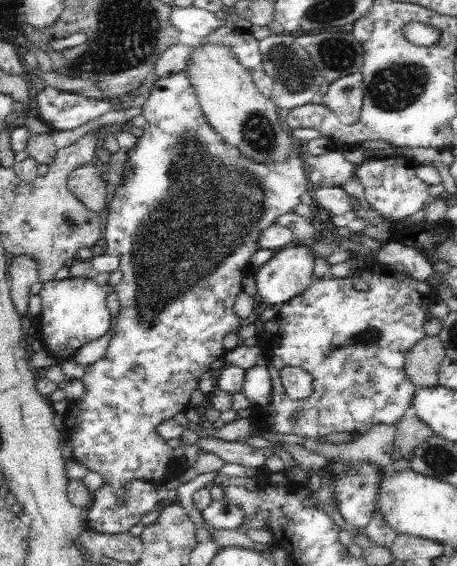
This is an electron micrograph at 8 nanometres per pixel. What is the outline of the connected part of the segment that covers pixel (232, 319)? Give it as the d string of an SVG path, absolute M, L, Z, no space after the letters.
M185 70L168 78L155 80L149 99L143 106L142 115L146 120L145 132L137 140L135 147L126 152L128 158L122 170L122 181L119 188L116 188L115 196L110 196L111 204L108 204L108 209L105 212L107 217L105 234L102 234L103 238L107 238L105 240L107 248L104 248L104 252L118 256L120 260L118 269L122 272L122 279L119 284L114 286L114 292L120 300L121 312L116 316L114 333L107 353L95 363L85 365L86 373L82 378L84 393L79 397L79 400L76 400L75 406L77 408L71 410L73 414L67 412L67 418L75 416L73 420L77 420L77 422L60 422L61 426L67 426L68 438L73 446L74 460L87 466L89 471L102 474L104 481L113 487L116 498L119 498L121 502L125 500L125 486L133 480L163 482L163 480L177 476L177 474L185 475L186 470L183 470L179 464L175 464L173 448L167 444L165 437L161 437L157 426L160 426L161 422L165 422L165 420L173 419L173 416L187 409L191 394L199 389L199 378L210 370L209 366L212 365L212 362L219 360L227 352L223 346L225 336L230 332L238 332L241 319L235 314L234 302L237 295L242 292L243 278L253 271L249 260L260 249L257 240L259 240L261 232L271 226L281 215L292 212L301 203L302 194L311 189L303 154L289 154L282 161L257 162L253 161L253 158L245 157L245 154L241 153L237 147L226 144L224 139L210 126L207 118L204 118L204 112L198 104L197 94L189 77L185 74Z

